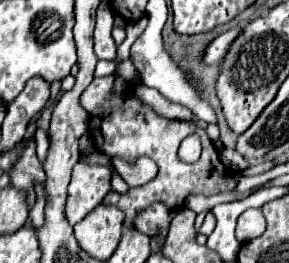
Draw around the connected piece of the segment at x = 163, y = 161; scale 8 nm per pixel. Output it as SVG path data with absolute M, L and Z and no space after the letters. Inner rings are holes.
M116 75L96 77L90 83L90 87L82 93L82 105L90 113L90 137L92 137L96 151L106 153L106 155L118 155L128 161L134 161L136 157L146 155L146 157L154 159L160 167L160 173L152 183L148 183L140 189L132 189L126 195L118 195L112 191L104 199L106 205L116 205L126 213L124 229L134 229L132 219L136 217L136 213L150 207L156 201L166 203L170 209L180 209L190 193L214 195L214 193L230 191L236 187L236 179L226 169L244 171L250 167L248 161L242 159L242 155L236 149L224 147L218 157L218 151L212 145L206 131L200 129L194 121L164 119L136 95L134 85L128 85L126 91L118 93L118 91L114 91L114 83L116 83ZM190 133L198 133L202 139L202 155L196 163L184 163L178 157L178 147L180 147L182 139L188 137Z

